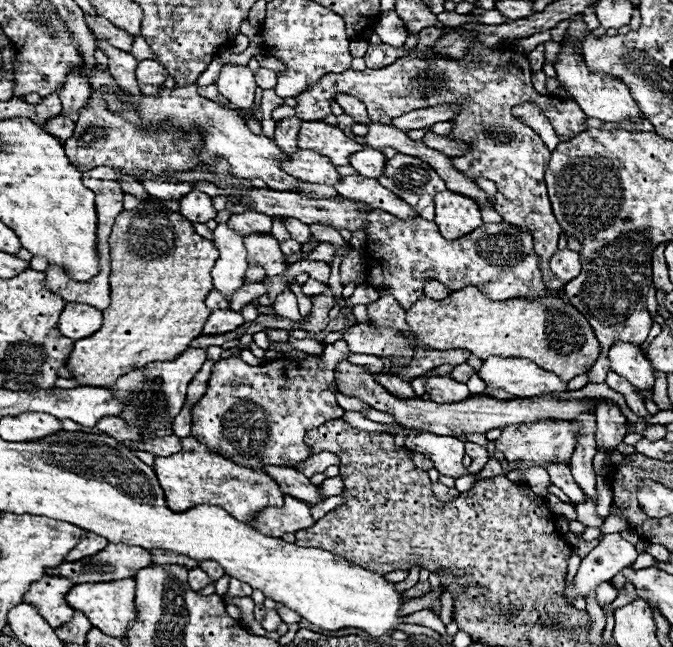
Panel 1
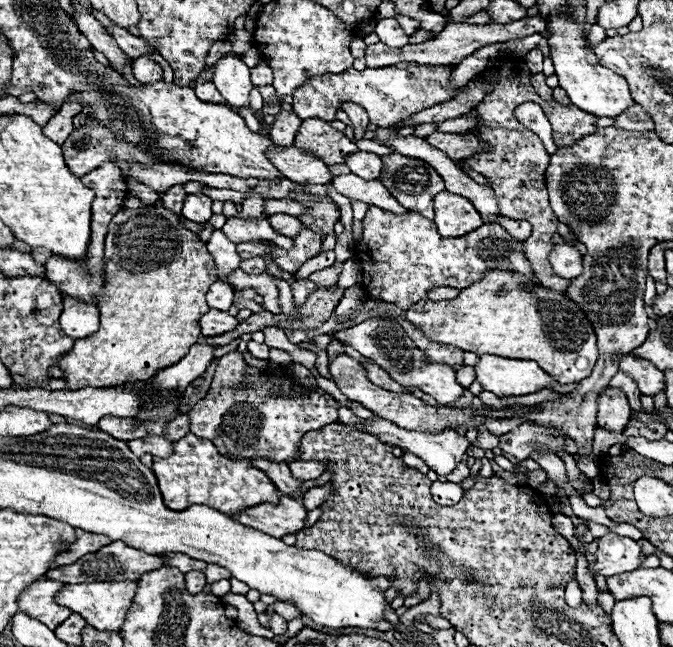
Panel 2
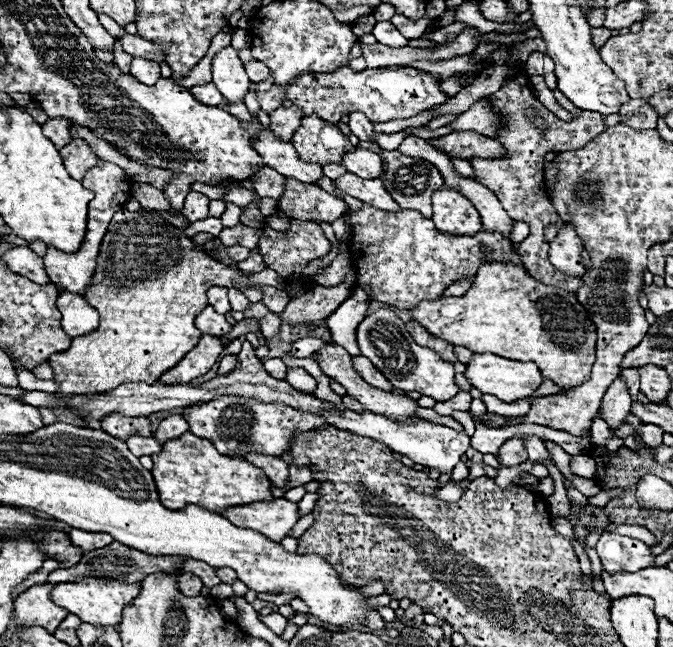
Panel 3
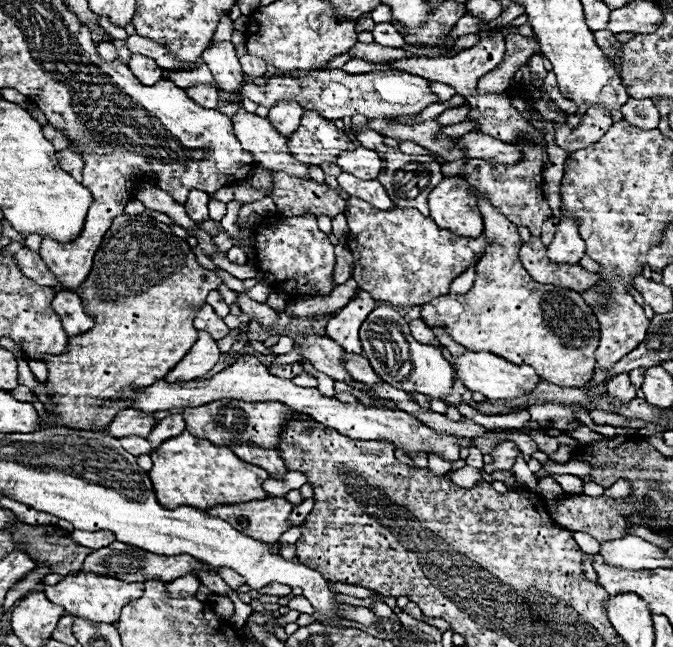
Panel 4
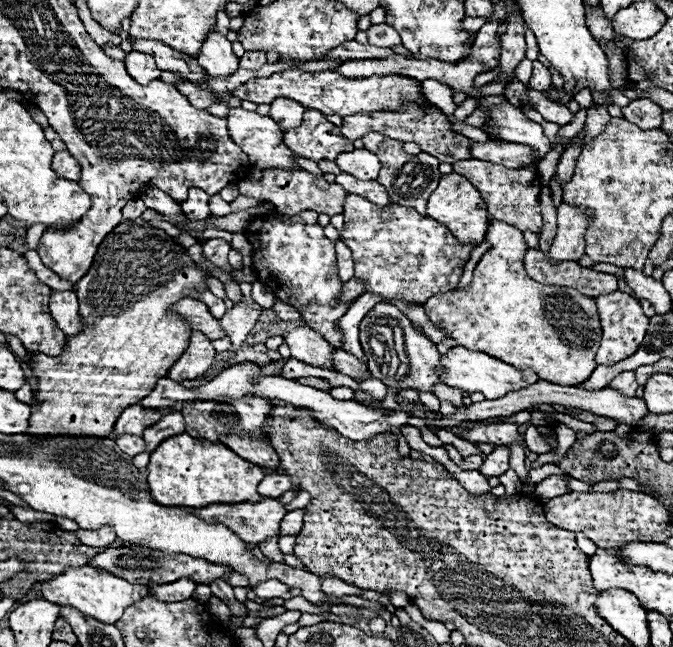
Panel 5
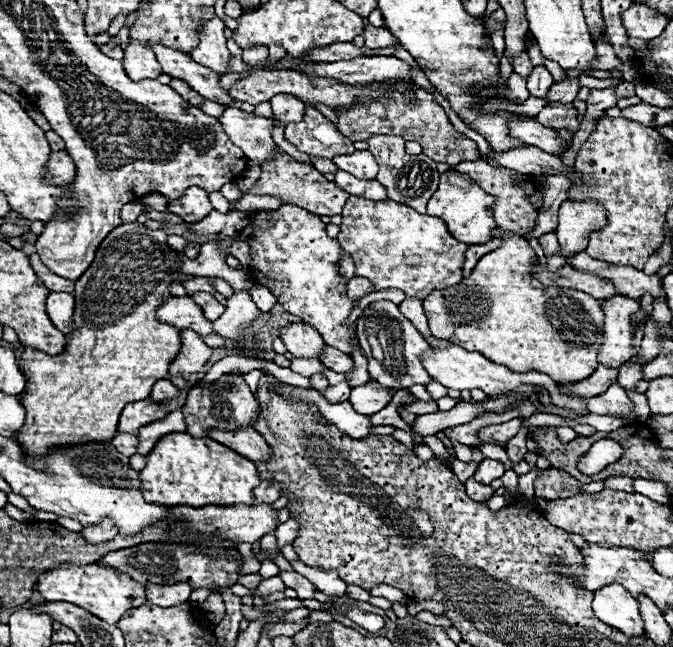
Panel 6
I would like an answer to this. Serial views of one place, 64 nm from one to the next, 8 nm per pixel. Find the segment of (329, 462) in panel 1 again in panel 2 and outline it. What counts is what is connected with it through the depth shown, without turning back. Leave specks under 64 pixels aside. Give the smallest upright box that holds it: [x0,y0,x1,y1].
[290,460,326,480]

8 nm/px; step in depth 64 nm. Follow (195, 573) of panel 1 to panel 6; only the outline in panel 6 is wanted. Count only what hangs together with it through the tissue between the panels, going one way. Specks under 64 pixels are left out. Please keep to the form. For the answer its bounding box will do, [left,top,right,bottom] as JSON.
[144,582,192,606]

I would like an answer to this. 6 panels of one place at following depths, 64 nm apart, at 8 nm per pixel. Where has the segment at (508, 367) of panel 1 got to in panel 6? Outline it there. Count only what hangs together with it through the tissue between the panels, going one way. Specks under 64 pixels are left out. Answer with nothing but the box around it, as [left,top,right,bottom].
[420,344,589,414]

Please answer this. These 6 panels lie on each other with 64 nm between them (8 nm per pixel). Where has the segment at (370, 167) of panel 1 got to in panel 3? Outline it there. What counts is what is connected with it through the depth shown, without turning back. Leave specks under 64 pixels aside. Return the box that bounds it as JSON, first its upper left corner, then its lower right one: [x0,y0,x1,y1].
[340,148,382,180]

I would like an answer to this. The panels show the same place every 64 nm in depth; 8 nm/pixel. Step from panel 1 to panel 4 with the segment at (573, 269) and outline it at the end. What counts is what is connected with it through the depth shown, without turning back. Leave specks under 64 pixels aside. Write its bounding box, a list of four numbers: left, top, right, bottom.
[548,216,584,264]

